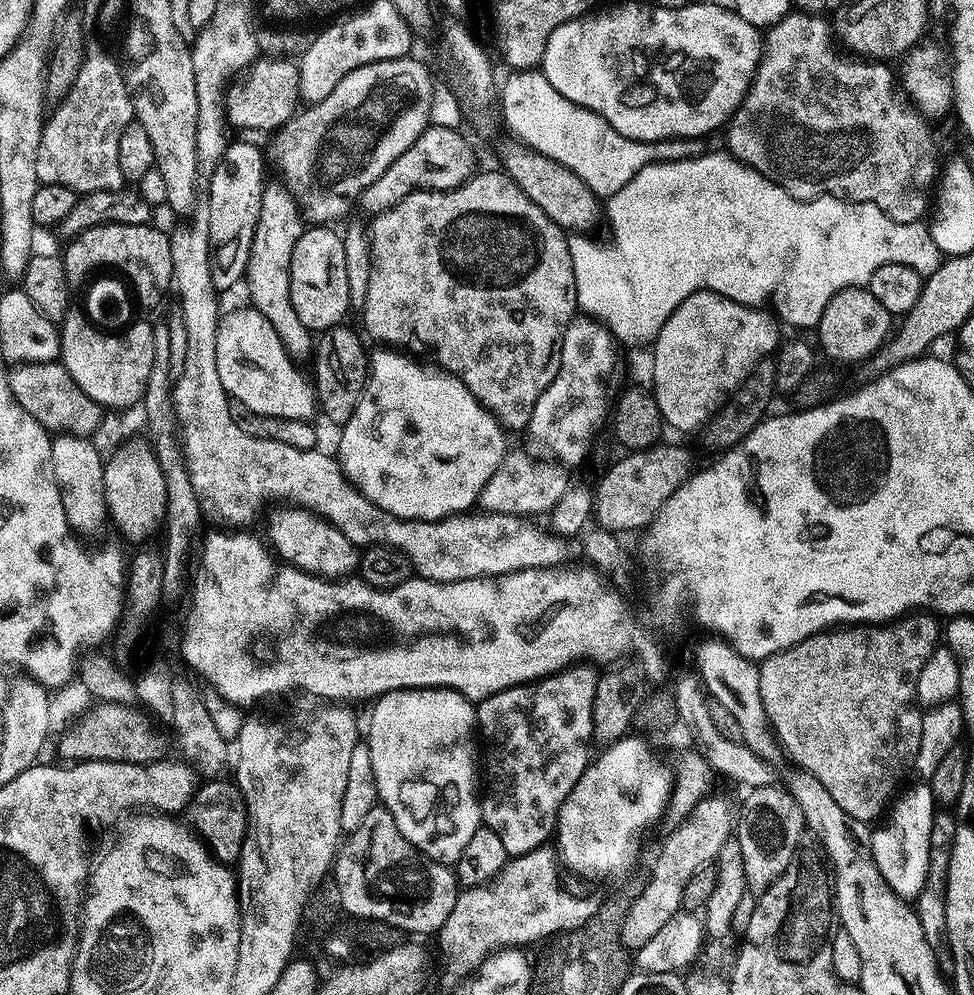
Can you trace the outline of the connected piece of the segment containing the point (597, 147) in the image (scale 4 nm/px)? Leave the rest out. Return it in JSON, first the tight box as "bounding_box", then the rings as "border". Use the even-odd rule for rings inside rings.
{"bounding_box":[502,70,706,198],"border":[[[518,70],[505,84],[503,81],[502,120],[512,127],[513,134],[520,139],[519,143],[523,147],[546,160],[555,160],[557,164],[568,168],[597,198],[607,198],[622,190],[622,186],[626,186],[626,182],[630,182],[630,178],[634,178],[634,174],[638,174],[638,170],[642,170],[648,164],[661,160],[689,160],[691,156],[703,156],[706,151],[705,141],[700,138],[658,140],[654,144],[643,144],[641,140],[626,138],[618,134],[618,130],[614,130],[598,114],[562,98],[562,94],[558,94],[558,90],[550,86],[550,82],[540,70]]]}

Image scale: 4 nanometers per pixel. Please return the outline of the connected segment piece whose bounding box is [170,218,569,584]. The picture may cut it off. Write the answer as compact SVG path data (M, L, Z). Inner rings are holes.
M200 218L189 228L181 232L172 232L172 283L174 294L180 298L179 312L186 322L186 366L172 389L173 402L179 423L182 425L182 443L185 462L188 464L190 482L205 517L213 516L222 520L226 526L248 526L256 516L264 500L271 496L281 496L281 501L292 506L311 508L324 520L329 520L350 542L357 546L386 544L405 552L410 558L415 575L421 580L437 580L440 584L449 584L459 580L478 580L481 576L505 576L518 570L531 568L558 568L567 565L569 541L556 535L547 527L535 528L528 518L509 516L503 512L493 514L461 514L448 516L445 520L403 520L370 502L344 476L340 461L335 455L327 456L316 448L295 449L283 441L267 441L266 438L254 438L237 427L230 418L230 399L218 378L218 326L222 315L220 308L221 293L216 291L214 278L210 278L210 242L208 241L207 219Z

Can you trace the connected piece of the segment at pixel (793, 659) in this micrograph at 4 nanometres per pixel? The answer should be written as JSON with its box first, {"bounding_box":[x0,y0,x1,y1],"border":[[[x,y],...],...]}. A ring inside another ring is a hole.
{"bounding_box":[759,610,942,822],"border":[[[913,610],[895,620],[883,624],[853,624],[851,626],[836,626],[831,630],[815,632],[810,638],[774,654],[770,658],[759,661],[760,665],[760,689],[762,690],[762,706],[770,728],[778,741],[782,752],[785,752],[793,760],[795,767],[801,772],[809,772],[826,786],[830,798],[846,810],[850,818],[872,822],[872,819],[880,811],[889,807],[890,801],[897,795],[901,787],[900,779],[915,765],[918,754],[918,741],[922,739],[922,712],[916,699],[916,687],[918,686],[918,674],[922,674],[922,666],[930,658],[930,654],[941,643],[942,624],[931,611]]]}

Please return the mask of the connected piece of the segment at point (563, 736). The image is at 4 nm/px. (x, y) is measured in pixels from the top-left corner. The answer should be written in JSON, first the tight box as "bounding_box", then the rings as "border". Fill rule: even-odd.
{"bounding_box":[475,662,597,857],"border":[[[575,662],[569,664],[567,668],[560,672],[553,672],[551,676],[544,676],[541,680],[534,680],[531,684],[519,684],[513,688],[502,690],[490,698],[479,701],[475,705],[476,722],[479,735],[482,737],[482,744],[488,749],[482,752],[482,768],[488,771],[488,789],[483,789],[482,799],[480,801],[480,814],[483,827],[494,830],[498,838],[502,838],[502,846],[506,846],[509,857],[524,856],[536,848],[543,848],[549,843],[556,827],[556,816],[560,813],[560,807],[564,799],[577,791],[578,785],[583,779],[584,772],[590,763],[588,756],[588,743],[593,743],[592,719],[594,718],[594,690],[596,689],[597,669],[592,669],[593,665],[588,662]]]}

